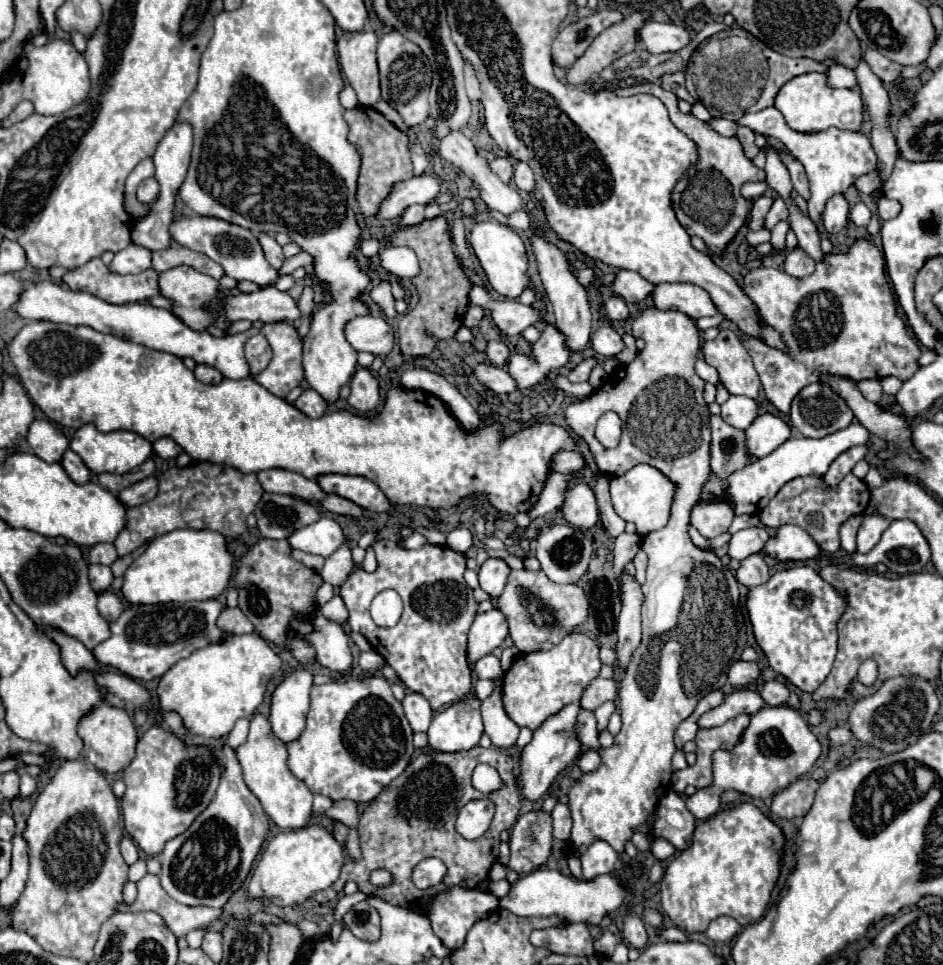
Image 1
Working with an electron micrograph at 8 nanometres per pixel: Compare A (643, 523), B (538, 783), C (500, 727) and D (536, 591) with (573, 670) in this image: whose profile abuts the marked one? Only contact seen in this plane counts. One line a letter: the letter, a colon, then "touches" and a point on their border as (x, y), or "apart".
A: apart
B: touches (554, 713)
C: touches (503, 706)
D: touches (551, 648)

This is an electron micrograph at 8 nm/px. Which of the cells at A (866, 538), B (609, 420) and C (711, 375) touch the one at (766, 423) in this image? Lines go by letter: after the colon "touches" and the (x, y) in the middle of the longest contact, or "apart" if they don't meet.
A: apart
B: apart
C: apart

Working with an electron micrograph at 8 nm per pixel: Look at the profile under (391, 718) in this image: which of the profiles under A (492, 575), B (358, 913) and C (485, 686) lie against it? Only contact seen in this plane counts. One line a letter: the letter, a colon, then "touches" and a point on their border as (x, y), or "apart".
A: apart
B: apart
C: apart

